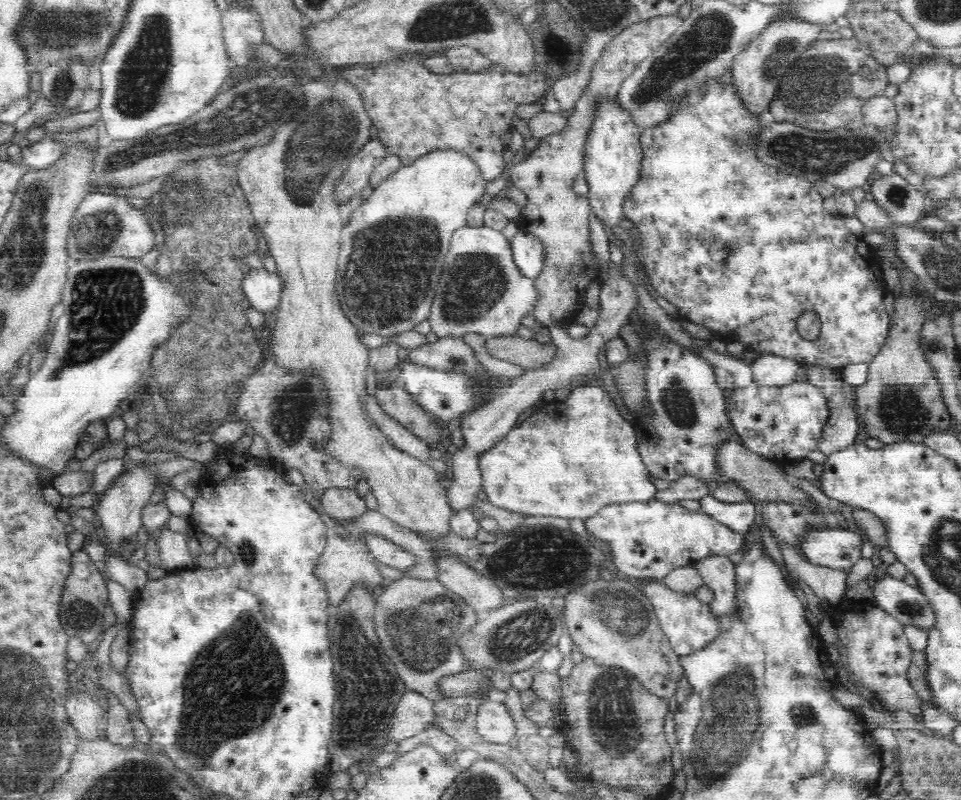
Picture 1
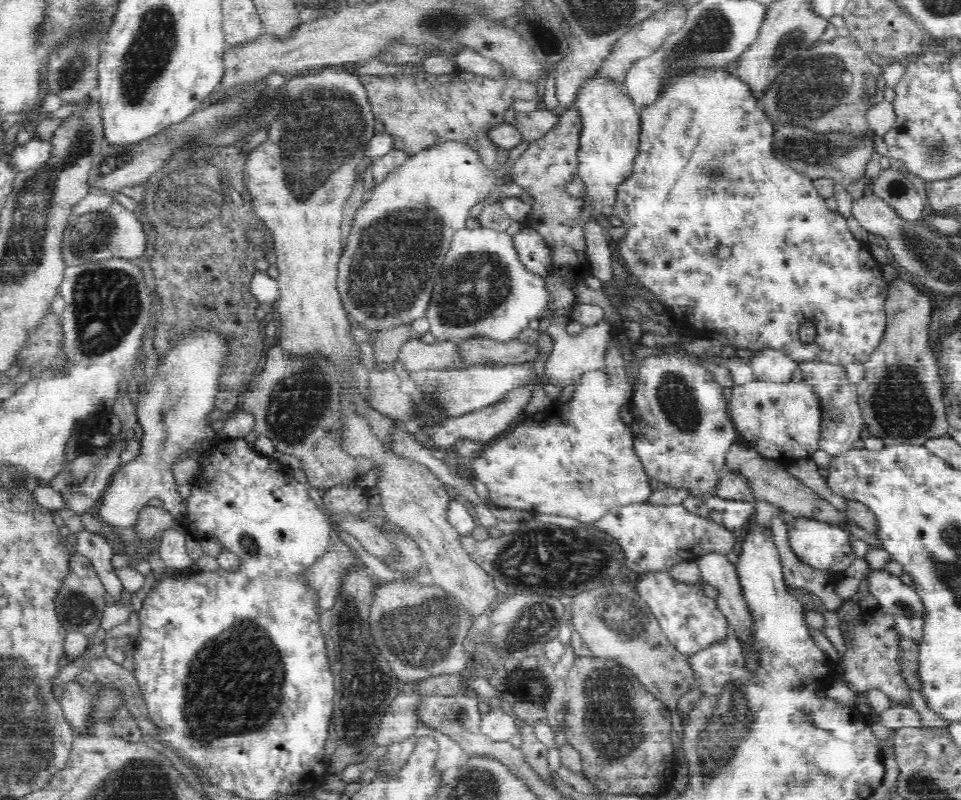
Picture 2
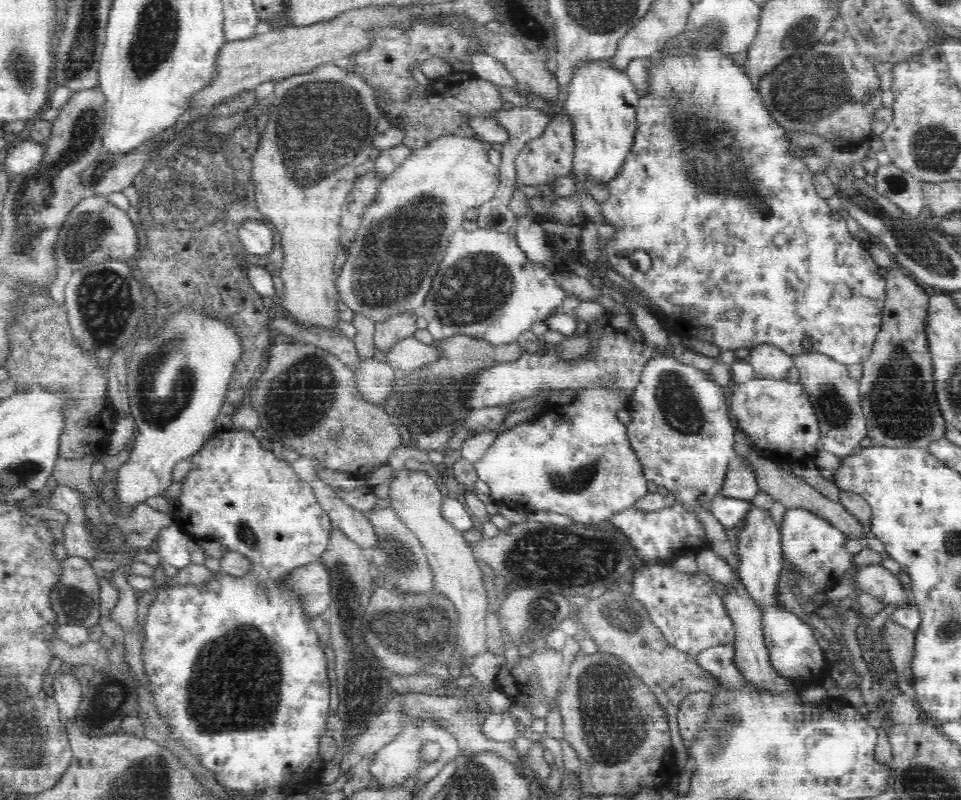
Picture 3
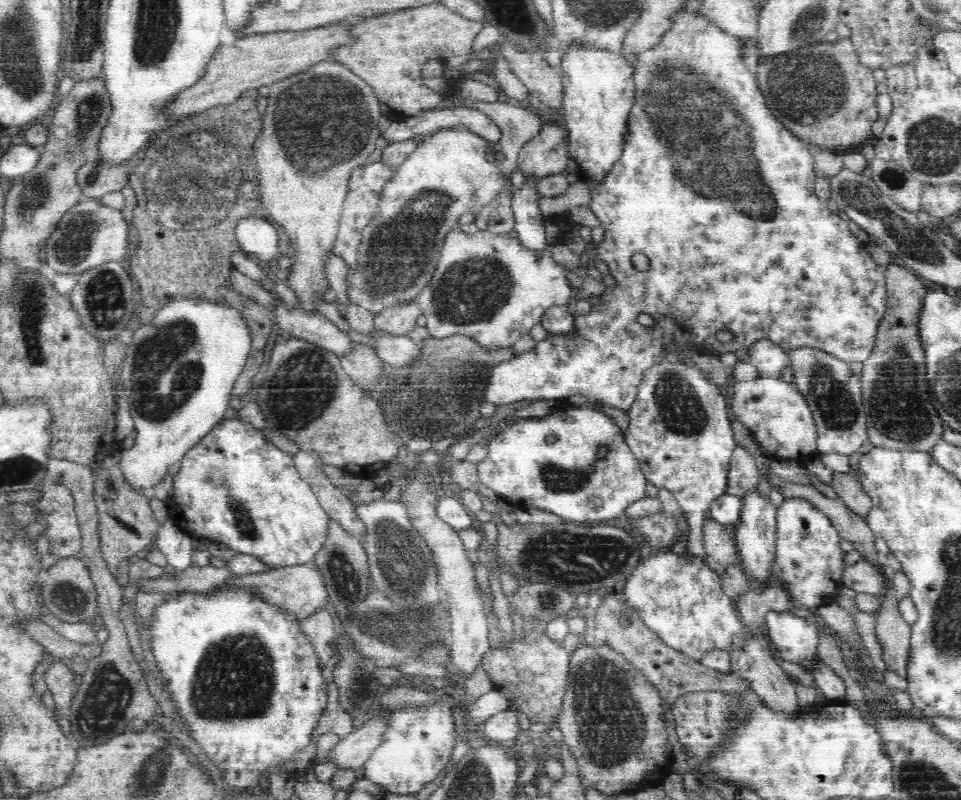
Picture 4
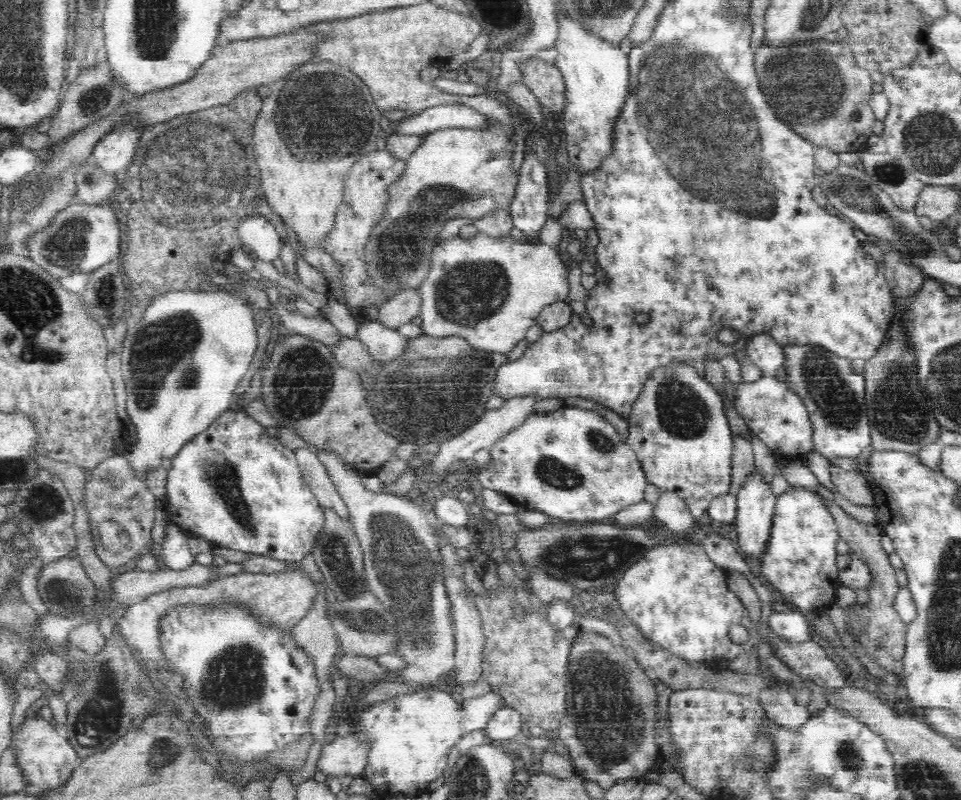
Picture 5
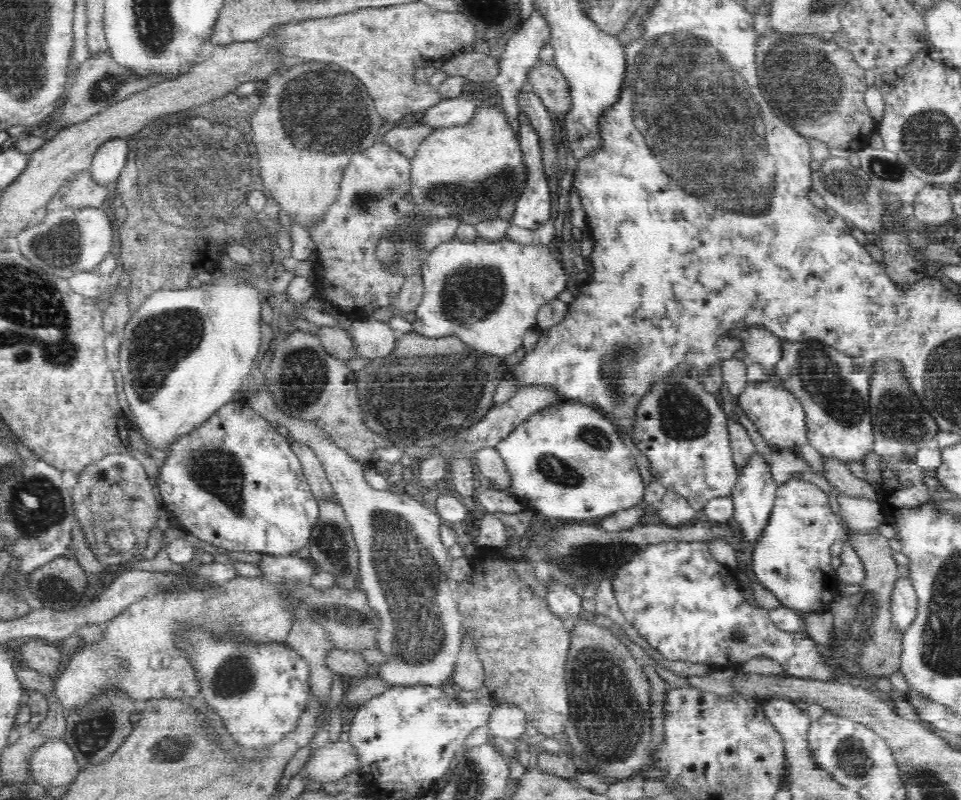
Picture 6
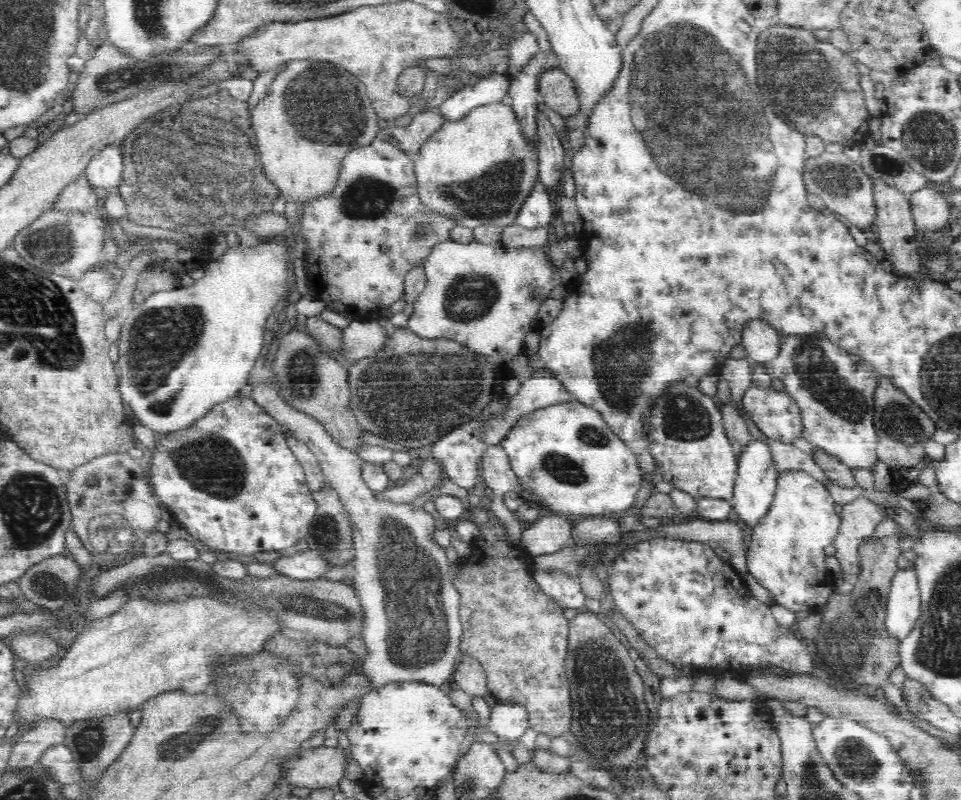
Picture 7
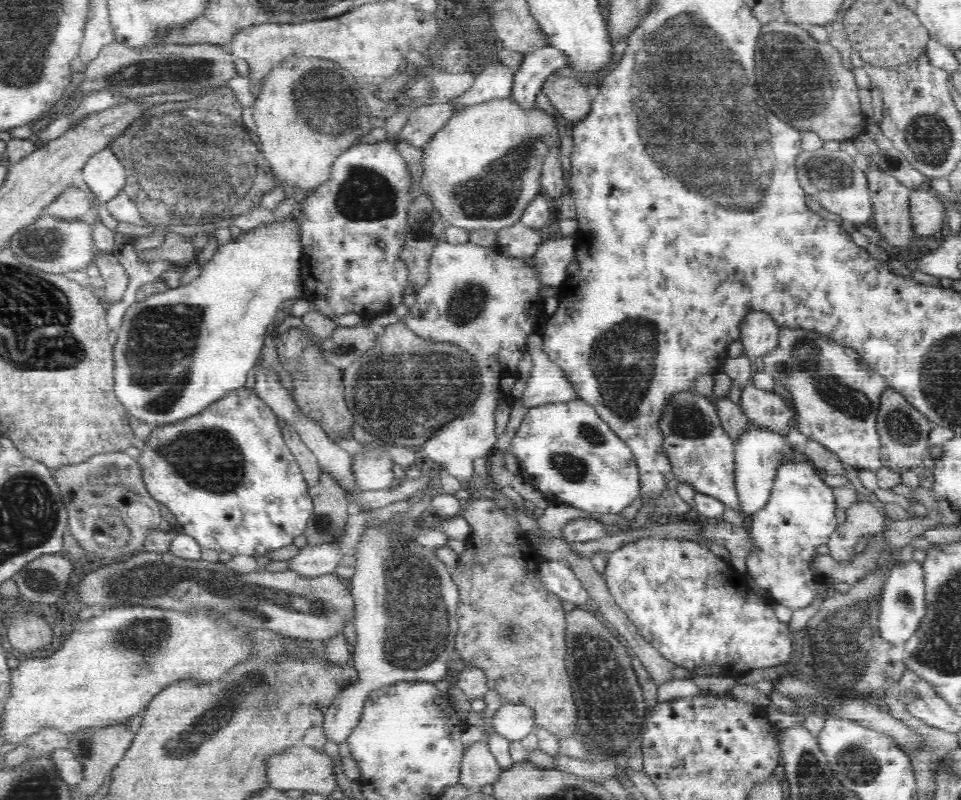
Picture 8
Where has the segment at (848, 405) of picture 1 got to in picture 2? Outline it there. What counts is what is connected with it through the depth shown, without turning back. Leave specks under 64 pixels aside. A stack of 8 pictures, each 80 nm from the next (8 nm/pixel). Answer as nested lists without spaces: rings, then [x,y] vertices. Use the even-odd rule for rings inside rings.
[[[802,362],[799,363],[803,381],[816,388],[822,400],[822,436],[818,444],[819,449],[829,455],[836,455],[850,450],[854,442],[860,438],[863,429],[863,417],[859,408],[857,386],[848,381],[845,368],[827,365],[826,363]]]

